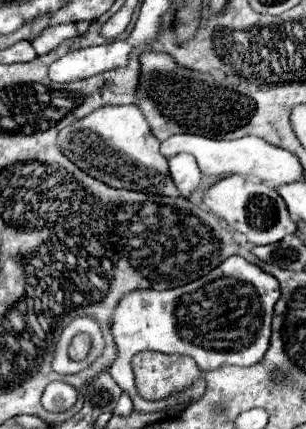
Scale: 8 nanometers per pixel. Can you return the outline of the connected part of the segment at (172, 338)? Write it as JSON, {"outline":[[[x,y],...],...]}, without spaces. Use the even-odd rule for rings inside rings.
{"outline":[[[229,256],[215,270],[207,272],[187,286],[173,290],[137,290],[127,294],[113,314],[113,338],[119,348],[117,362],[109,374],[131,396],[135,410],[155,412],[187,400],[203,396],[203,382],[193,382],[189,388],[171,394],[159,402],[147,402],[137,396],[133,386],[131,360],[139,350],[159,350],[163,354],[183,354],[191,358],[211,358],[211,362],[231,362],[235,366],[257,364],[269,348],[273,306],[279,300],[279,282],[249,264],[241,256]]]}

